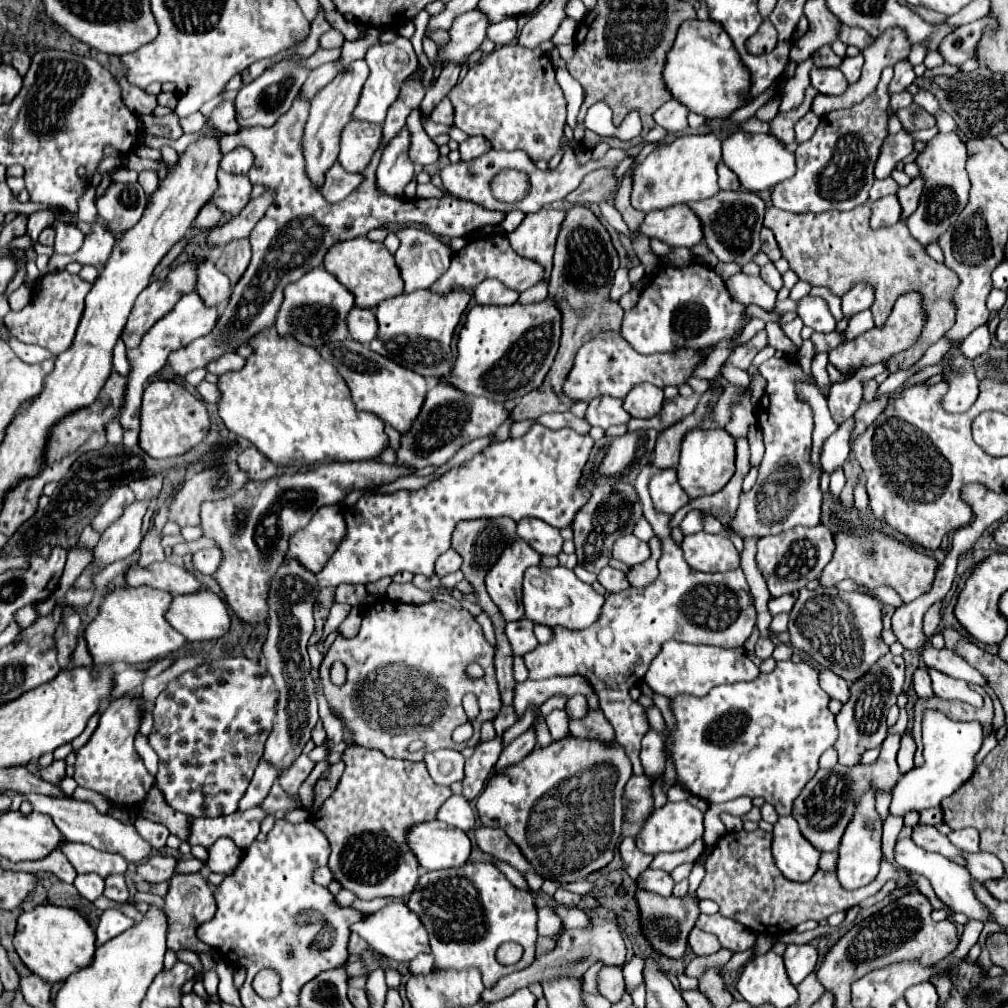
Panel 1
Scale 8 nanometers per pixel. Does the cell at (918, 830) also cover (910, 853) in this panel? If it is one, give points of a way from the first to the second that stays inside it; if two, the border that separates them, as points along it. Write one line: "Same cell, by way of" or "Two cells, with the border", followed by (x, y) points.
Two cells, with the border (911, 836), (912, 840), (918, 846), (924, 848), (924, 850), (937, 852), (948, 858), (948, 860), (952, 860), (953, 863), (967, 869)

